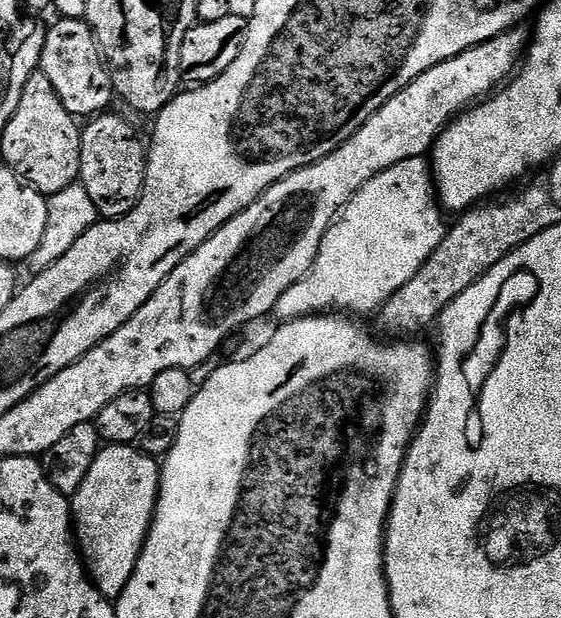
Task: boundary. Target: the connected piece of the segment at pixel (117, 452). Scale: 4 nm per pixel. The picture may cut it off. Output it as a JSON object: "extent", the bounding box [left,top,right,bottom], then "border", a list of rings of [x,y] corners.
{"extent":[71,445,160,601],"border":[[[108,445],[100,450],[94,465],[90,465],[90,473],[86,473],[86,481],[82,481],[75,495],[71,496],[74,538],[85,568],[94,586],[113,601],[119,599],[122,589],[126,589],[148,539],[148,530],[156,514],[156,502],[160,499],[160,468],[157,460],[135,446]]]}

